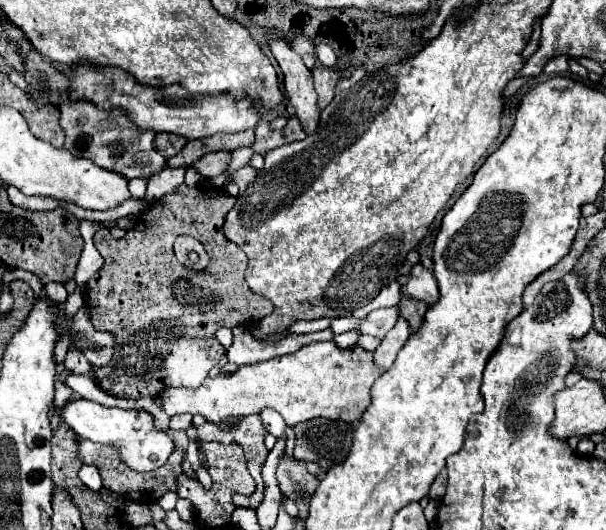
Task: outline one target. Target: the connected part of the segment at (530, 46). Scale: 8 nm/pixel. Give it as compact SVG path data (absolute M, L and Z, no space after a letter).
M541 19L535 20L534 30L531 35L531 39L522 52L522 57L526 60L536 51L539 46L539 40L541 37L541 21Z

